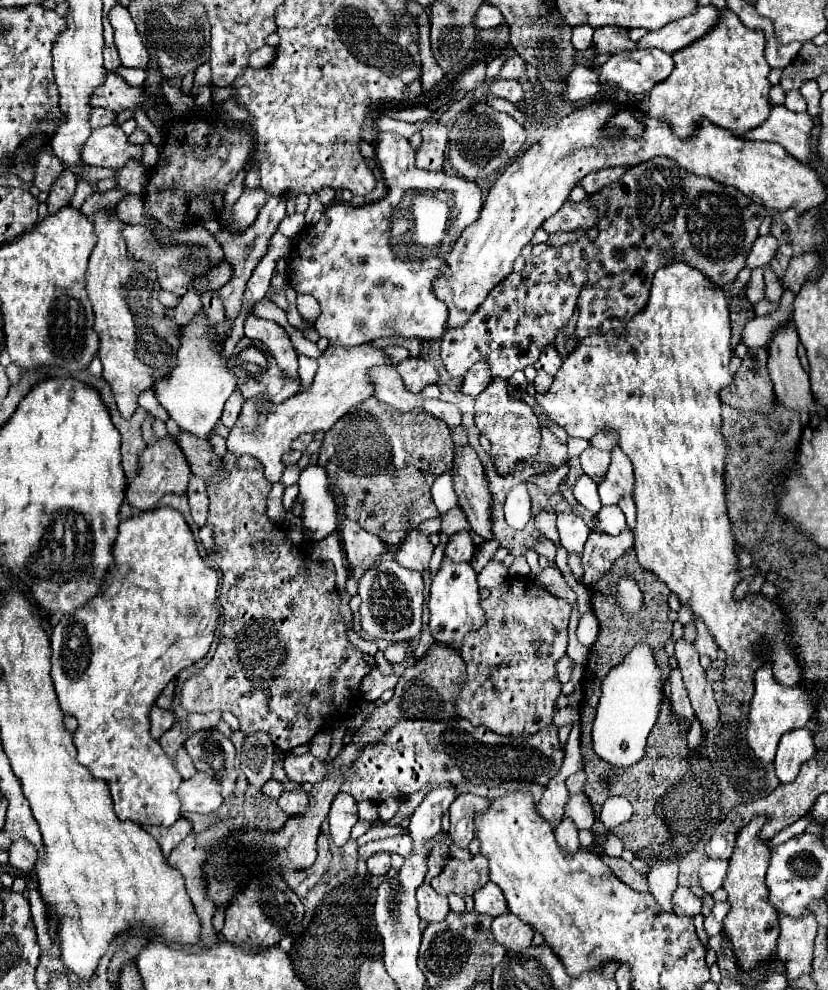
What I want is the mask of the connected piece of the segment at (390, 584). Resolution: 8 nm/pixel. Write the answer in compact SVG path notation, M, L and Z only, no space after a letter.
M384 559L372 571L366 571L358 581L358 595L362 597L360 615L362 629L372 637L382 637L390 643L396 639L416 639L420 635L420 615L422 615L422 575L402 567L394 559Z

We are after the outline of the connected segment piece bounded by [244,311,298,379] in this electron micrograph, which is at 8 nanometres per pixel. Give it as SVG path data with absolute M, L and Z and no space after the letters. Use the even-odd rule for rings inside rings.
M250 311L244 331L246 331L248 339L262 343L268 349L268 353L272 353L272 357L276 359L278 367L284 371L286 377L290 377L290 379L298 377L298 355L294 351L292 341L286 335L286 331L278 323L258 319Z

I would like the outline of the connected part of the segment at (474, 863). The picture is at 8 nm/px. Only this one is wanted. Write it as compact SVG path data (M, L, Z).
M472 857L470 861L448 859L448 871L442 871L432 879L434 891L440 895L474 895L478 887L488 883L488 861L486 857Z

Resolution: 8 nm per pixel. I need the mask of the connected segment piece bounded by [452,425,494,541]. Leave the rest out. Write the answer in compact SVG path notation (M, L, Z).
M462 425L452 429L452 437L454 437L454 441L464 445L464 453L454 459L454 487L458 493L458 505L464 511L472 531L476 531L480 537L490 541L494 537L492 535L492 493L488 487L488 479L484 475L484 465L476 457L476 451L468 445L468 437L466 437L466 431Z

